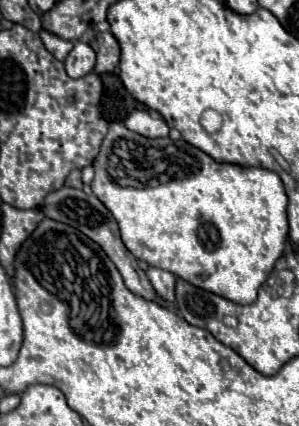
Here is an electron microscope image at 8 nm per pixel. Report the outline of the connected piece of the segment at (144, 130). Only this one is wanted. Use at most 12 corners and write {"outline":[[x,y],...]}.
{"outline":[[134,110],[124,124],[146,138],[166,138],[170,130],[148,110]]}

